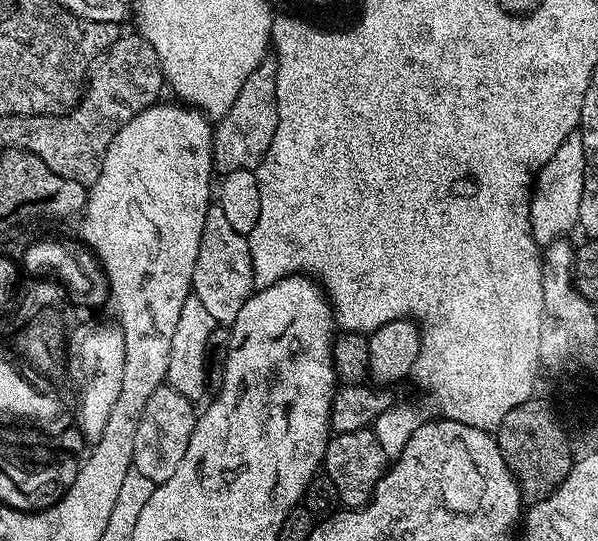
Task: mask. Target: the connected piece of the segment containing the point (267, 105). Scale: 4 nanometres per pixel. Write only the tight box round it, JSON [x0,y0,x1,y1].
[213,59,277,173]

